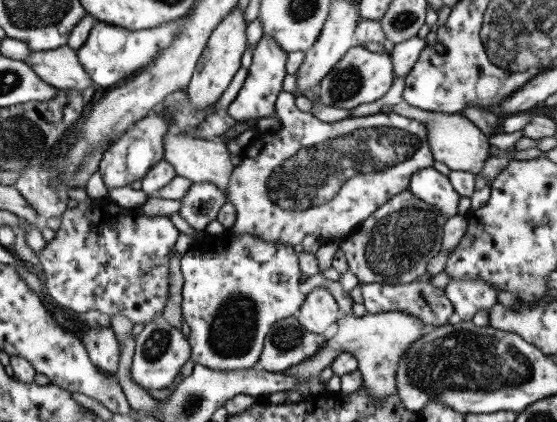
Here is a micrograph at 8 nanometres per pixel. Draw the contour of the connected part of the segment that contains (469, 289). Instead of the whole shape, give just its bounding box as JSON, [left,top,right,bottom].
[444,278,498,321]

